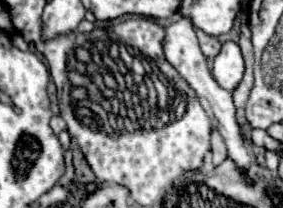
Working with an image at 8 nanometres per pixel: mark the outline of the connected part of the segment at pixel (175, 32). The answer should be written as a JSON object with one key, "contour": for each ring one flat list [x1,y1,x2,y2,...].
{"contour":[[182,17,178,23,166,27,164,55,166,55,166,61,168,61,168,63,182,75,182,79,194,89,194,93,196,93,196,97,200,99,204,111,206,111,206,113,210,115,210,119,212,119,212,127,222,133,222,137,224,137,224,141,226,141,226,147,228,147,228,157,230,157,240,169,250,167,250,165,256,161,256,157,254,157,252,147,248,145,248,141,244,141,242,131,240,131,240,127,238,127,238,123,236,123,236,117,234,117,236,109,234,109,232,93,226,91,226,89,222,89,222,87,216,83,216,79,212,77,212,71,210,71,210,67,208,67,208,61,206,61,204,53,200,51,196,33,194,33,194,29,192,29,192,23,188,21,186,17]]}

